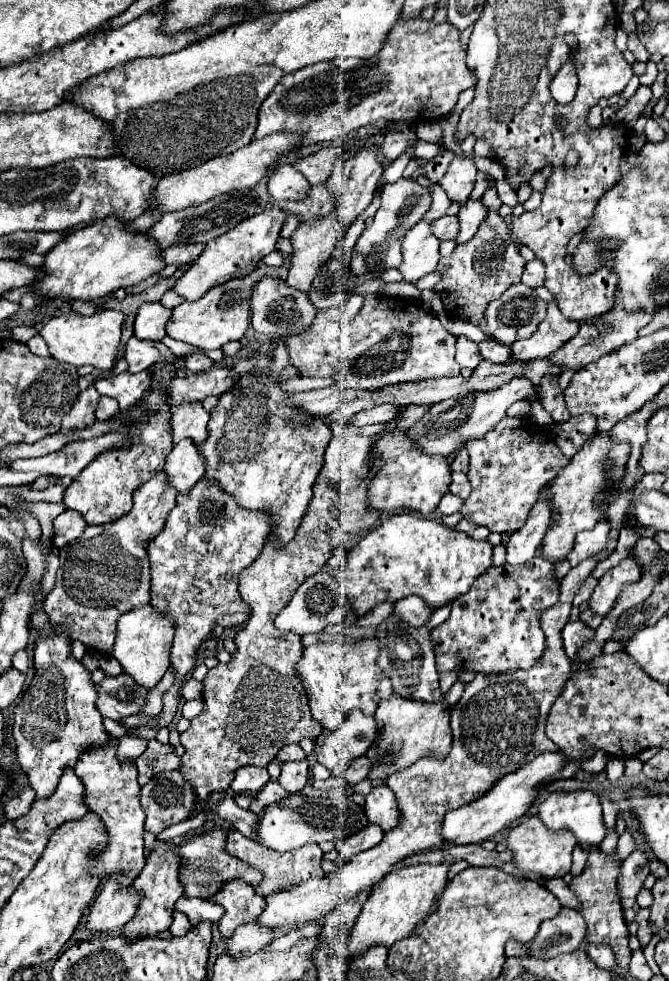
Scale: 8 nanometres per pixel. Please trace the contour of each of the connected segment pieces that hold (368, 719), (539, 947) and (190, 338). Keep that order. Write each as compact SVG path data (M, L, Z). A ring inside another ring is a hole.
M353 712L339 730L331 732L317 746L317 762L333 772L333 776L343 778L353 758L367 752L377 734L377 722L373 716Z
M563 908L555 918L545 920L537 936L529 942L529 956L555 958L565 952L573 952L585 940L587 924L583 916L571 908Z
M260 263L256 270L241 278L237 284L227 282L227 286L219 286L219 288L209 290L201 300L193 302L193 304L187 304L187 302L179 304L177 308L173 308L171 320L167 322L167 336L171 336L173 340L187 342L191 346L203 348L203 350L217 350L227 342L241 340L245 330L249 328L251 290L264 275L273 278L285 278L287 268L285 266L269 267Z

